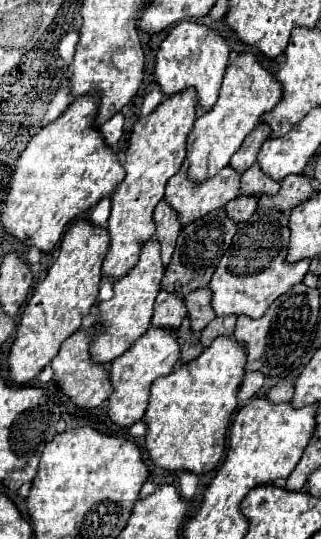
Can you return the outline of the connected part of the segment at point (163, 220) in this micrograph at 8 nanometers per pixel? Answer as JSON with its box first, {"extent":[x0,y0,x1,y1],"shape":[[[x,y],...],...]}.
{"extent":[153,201,181,267],"shape":[[[161,201],[155,207],[153,219],[155,219],[155,227],[157,227],[155,239],[161,245],[161,259],[163,259],[163,265],[167,267],[171,260],[171,253],[175,249],[175,241],[177,241],[179,231],[181,231],[179,217],[175,211],[171,211],[171,207],[167,207],[165,201]]]}

